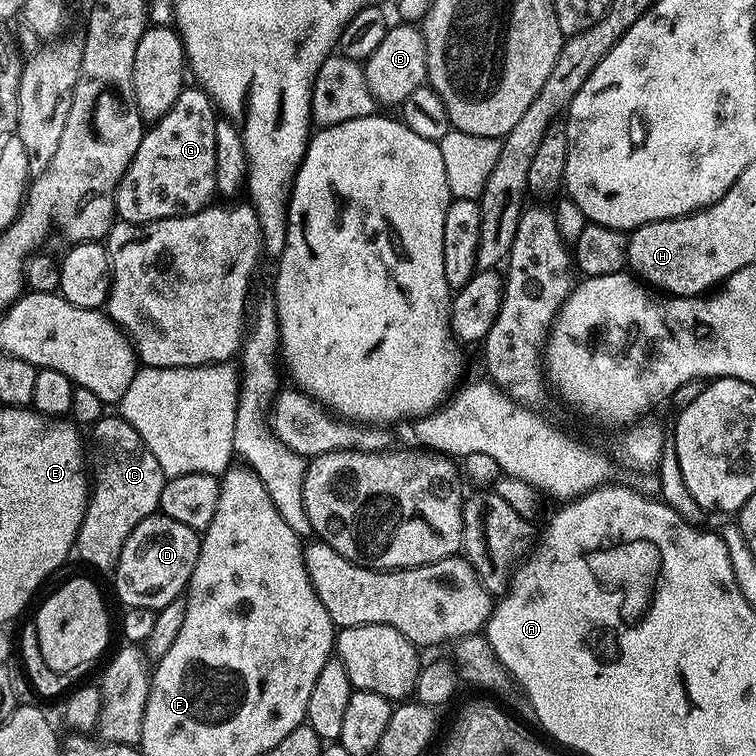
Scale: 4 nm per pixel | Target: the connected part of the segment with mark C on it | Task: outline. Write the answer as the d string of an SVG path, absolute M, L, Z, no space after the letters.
M105 414L98 423L91 425L92 432L92 468L90 467L90 495L86 514L82 518L82 526L76 535L75 555L81 556L92 568L100 572L111 573L115 569L118 558L122 554L122 546L126 546L126 538L134 534L134 526L146 518L157 515L162 498L162 486L165 474L162 466L158 466L158 458L150 454L146 442L119 414Z

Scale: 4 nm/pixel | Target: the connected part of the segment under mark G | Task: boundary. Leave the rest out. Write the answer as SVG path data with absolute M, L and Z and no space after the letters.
M196 86L185 87L170 106L169 112L145 131L134 158L116 187L116 214L120 220L128 220L131 224L149 224L151 220L188 216L191 212L200 212L213 203L212 195L215 197L218 192L214 146L214 126L218 116L217 113L212 113L212 107L214 104L207 92Z

